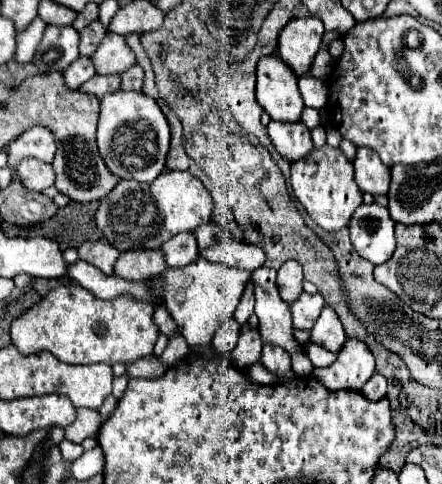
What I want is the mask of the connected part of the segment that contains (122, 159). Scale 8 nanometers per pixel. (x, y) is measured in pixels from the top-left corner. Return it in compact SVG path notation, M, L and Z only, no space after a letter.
M117 90L101 98L101 112L97 122L97 148L109 172L117 178L153 182L165 170L169 140L169 122L151 96L133 90Z

